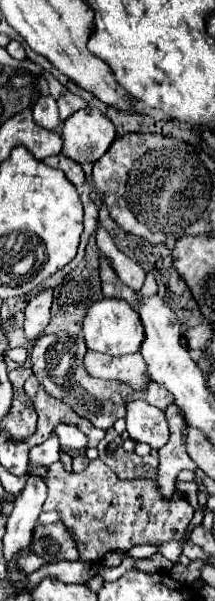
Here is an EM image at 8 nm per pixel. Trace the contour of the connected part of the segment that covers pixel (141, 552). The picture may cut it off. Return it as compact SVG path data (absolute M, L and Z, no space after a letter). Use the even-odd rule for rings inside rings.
M138 545L127 551L128 557L134 557L135 559L150 558L158 551L158 547L155 545Z

